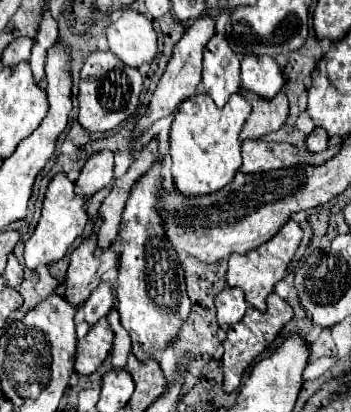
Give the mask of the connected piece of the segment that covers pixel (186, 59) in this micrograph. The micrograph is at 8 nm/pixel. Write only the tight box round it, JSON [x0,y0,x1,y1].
[132,17,214,143]

